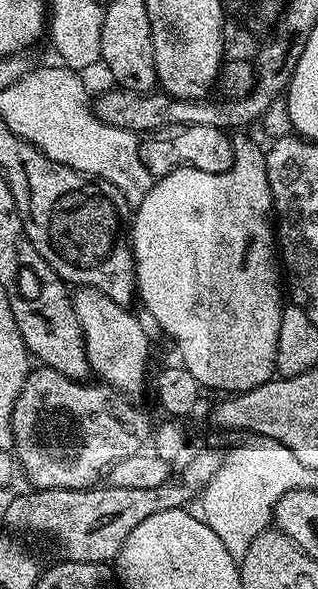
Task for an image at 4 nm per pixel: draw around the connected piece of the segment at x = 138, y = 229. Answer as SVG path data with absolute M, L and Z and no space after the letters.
M255 141L234 142L235 162L229 171L210 173L196 169L174 169L169 175L158 178L145 195L145 199L133 213L133 224L129 229L131 252L135 255L135 283L137 297L151 317L175 340L179 348L183 368L197 379L200 386L211 389L224 389L224 394L244 393L247 389L255 389L258 385L272 380L275 373L275 356L277 355L277 331L281 327L281 315L285 304L285 293L281 288L281 265L277 260L277 237L273 232L273 206L271 188L267 174L267 154L264 146Z

